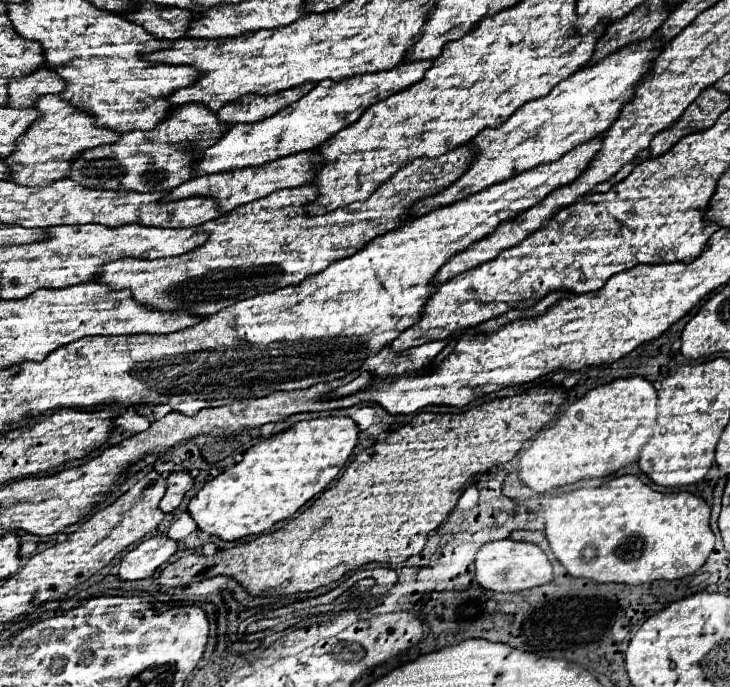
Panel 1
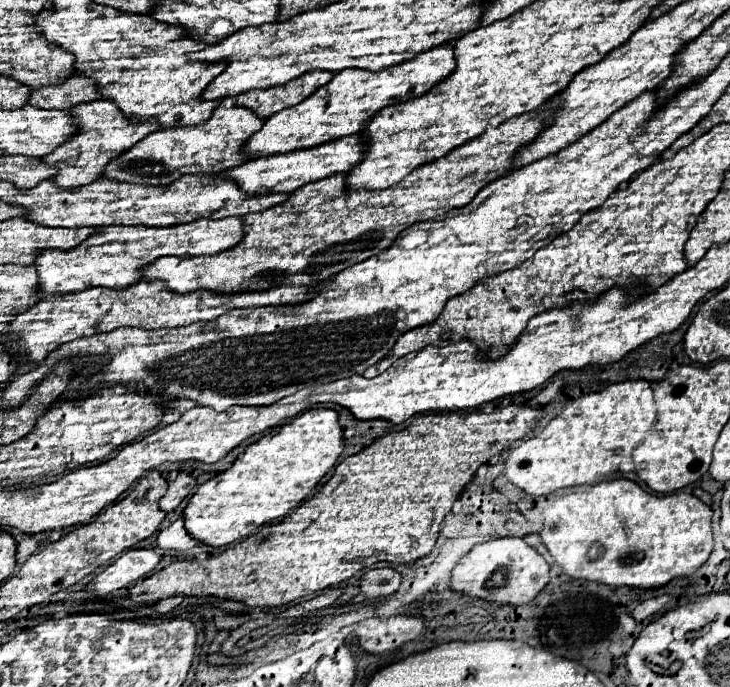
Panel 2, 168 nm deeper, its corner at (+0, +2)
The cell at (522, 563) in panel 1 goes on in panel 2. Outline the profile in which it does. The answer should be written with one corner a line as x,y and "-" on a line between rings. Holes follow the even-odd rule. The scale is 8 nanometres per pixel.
495,538
477,544
453,568
449,586
459,594
481,598
497,606
529,604
549,582
549,566
523,538

